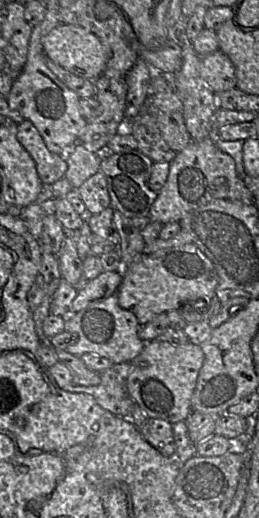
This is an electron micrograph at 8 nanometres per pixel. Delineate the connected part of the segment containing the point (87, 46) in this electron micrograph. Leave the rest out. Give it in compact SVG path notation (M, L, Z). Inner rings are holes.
M61 23L42 42L45 56L70 73L89 80L98 78L106 68L108 52L99 38L83 27Z

